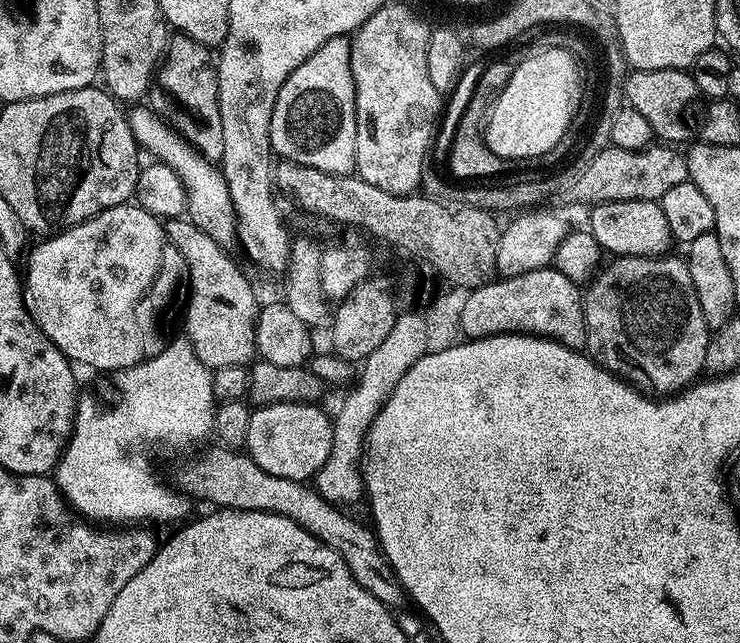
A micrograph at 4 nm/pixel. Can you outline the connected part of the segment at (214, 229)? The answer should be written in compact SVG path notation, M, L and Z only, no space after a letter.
M136 108L133 112L129 111L126 117L137 145L147 155L149 152L153 161L170 166L170 170L180 179L185 198L188 199L187 219L192 220L198 230L206 230L206 234L210 234L214 242L223 246L231 246L232 243L235 245L238 240L236 211L230 202L226 178L219 167L205 158L197 148L192 147L171 123L165 117L163 120L158 113L151 112L148 108Z

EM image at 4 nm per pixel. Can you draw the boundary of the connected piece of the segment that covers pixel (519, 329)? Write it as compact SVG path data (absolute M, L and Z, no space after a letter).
M554 266L530 270L528 273L517 276L494 279L489 284L469 291L466 306L462 309L461 330L469 340L481 340L484 336L501 334L527 334L542 336L545 340L556 340L568 348L583 349L588 335L584 325L584 301L581 285L570 282L570 278L566 278L566 274L562 274Z

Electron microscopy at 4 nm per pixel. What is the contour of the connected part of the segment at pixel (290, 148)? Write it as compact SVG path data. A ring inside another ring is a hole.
M348 36L330 38L278 90L278 102L274 102L274 114L270 118L270 142L273 153L281 161L289 160L295 164L312 166L314 170L322 170L339 176L350 176L356 170L356 91L350 66L352 46Z

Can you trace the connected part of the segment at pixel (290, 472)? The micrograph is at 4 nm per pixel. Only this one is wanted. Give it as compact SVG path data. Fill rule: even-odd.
M265 404L257 407L250 418L250 430L246 430L246 454L257 466L266 470L266 474L311 481L330 455L332 419L328 412L324 413L316 404Z

